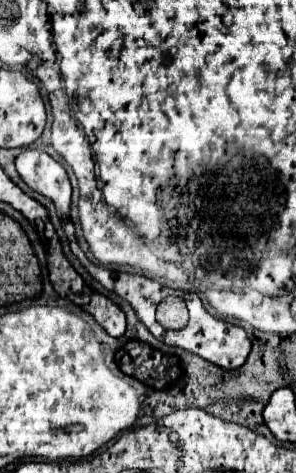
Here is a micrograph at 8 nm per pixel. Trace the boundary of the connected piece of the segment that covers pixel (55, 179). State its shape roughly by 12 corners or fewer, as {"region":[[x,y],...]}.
{"region":[[24,150],[16,170],[30,188],[68,216],[72,186],[66,170],[40,150]]}

